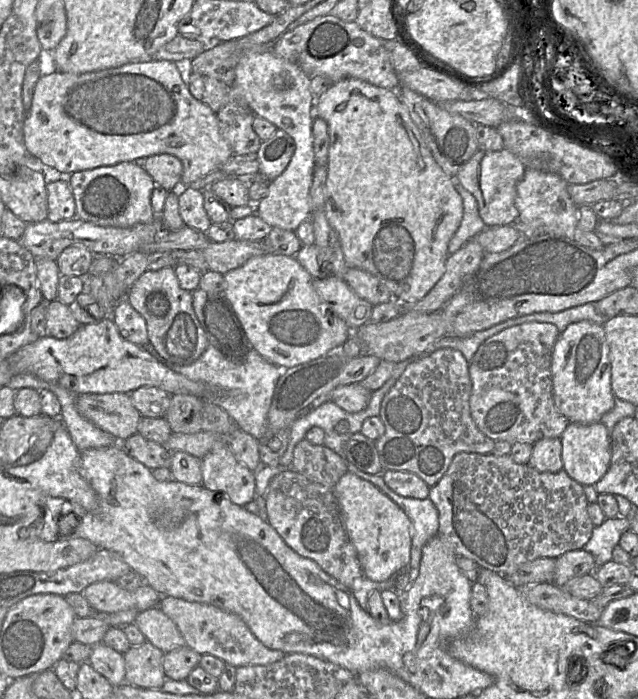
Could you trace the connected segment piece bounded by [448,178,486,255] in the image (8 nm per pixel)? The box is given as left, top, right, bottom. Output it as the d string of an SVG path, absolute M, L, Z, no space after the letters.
M454 178L454 187L463 201L463 218L459 228L449 242L449 255L455 253L468 240L486 228L479 215L478 203L475 197L463 187L457 178Z

